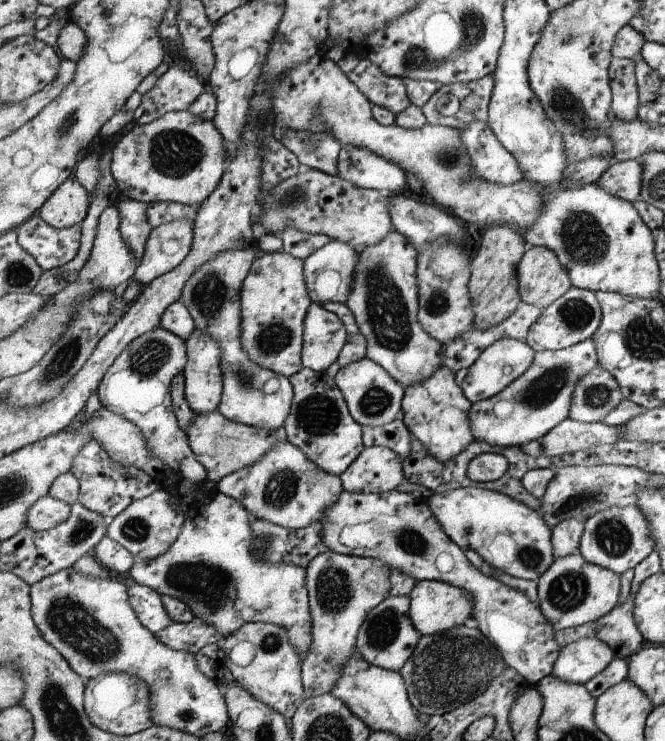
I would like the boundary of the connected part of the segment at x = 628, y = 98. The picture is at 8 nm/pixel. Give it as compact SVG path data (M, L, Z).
M614 57L610 66L612 112L623 122L639 120L641 106L637 62L634 59Z

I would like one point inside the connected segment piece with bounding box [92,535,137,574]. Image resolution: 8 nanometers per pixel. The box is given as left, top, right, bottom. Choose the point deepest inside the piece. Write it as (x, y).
(114, 556)

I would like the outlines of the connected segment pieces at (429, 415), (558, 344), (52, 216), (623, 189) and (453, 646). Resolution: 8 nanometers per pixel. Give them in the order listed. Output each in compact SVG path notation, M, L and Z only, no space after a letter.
M444 365L425 382L405 387L406 395L402 400L404 420L412 434L425 444L425 448L429 448L435 458L443 462L451 460L477 441L469 420L473 403L467 398L462 384L457 384L452 368Z
M571 287L567 294L544 309L539 320L531 327L527 341L536 350L561 351L595 336L602 323L602 305L595 291Z
M73 176L58 188L38 213L55 228L71 228L82 224L88 216L91 203L89 190Z
M640 159L614 162L597 181L603 190L632 203L641 200L643 164Z
M457 626L447 632L422 636L415 654L403 666L400 673L406 680L411 702L419 714L436 720L483 694L496 678L503 676L507 668L509 664L505 662L501 650L479 628Z

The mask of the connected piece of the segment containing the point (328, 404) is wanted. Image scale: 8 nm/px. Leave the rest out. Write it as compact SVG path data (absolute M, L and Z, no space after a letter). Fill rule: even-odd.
M303 367L290 379L294 384L294 403L283 428L286 438L301 448L319 468L341 477L367 447L363 438L364 426L351 414L336 377Z

